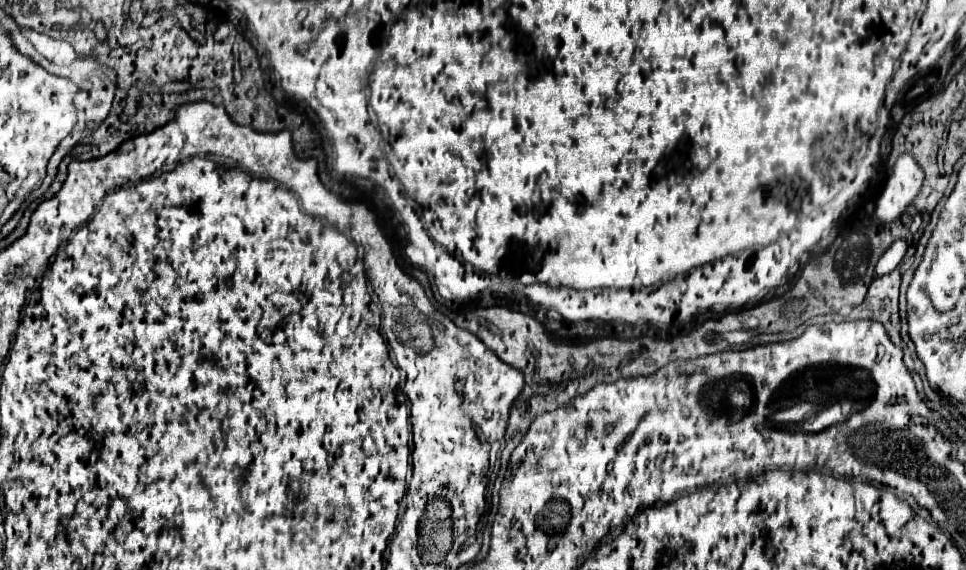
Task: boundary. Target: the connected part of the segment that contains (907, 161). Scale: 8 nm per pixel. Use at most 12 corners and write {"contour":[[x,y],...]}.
{"contour":[[909,153],[897,159],[875,207],[881,225],[903,215],[923,183]]}

